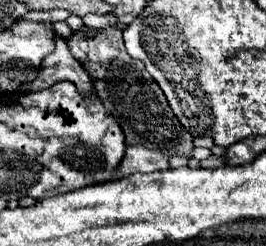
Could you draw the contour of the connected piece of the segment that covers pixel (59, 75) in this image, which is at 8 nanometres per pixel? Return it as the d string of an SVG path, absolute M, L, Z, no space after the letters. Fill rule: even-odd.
M53 35L55 49L45 57L41 63L41 69L37 73L37 79L31 83L31 91L41 91L51 87L57 81L73 81L81 93L89 95L93 81L87 77L83 67L77 63L75 57L71 57L71 51L67 47L67 41L61 35Z

